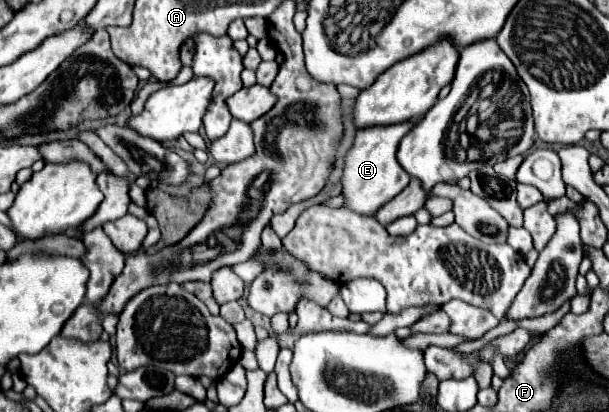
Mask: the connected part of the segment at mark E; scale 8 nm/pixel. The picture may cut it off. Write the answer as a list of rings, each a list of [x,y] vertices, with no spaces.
[[[394,123],[394,127],[368,127],[356,133],[356,141],[346,155],[346,167],[342,177],[346,207],[360,215],[374,215],[384,203],[394,199],[408,183],[410,175],[402,171],[396,151],[402,137],[410,131],[410,123]]]

